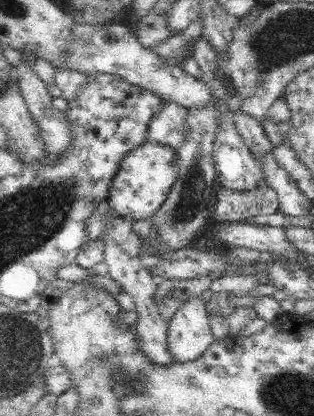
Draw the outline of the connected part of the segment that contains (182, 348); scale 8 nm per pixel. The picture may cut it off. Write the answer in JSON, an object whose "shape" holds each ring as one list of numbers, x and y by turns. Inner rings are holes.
{"shape":[[188,298,173,314,169,347,179,362,196,360,212,344,210,316,206,298]]}

